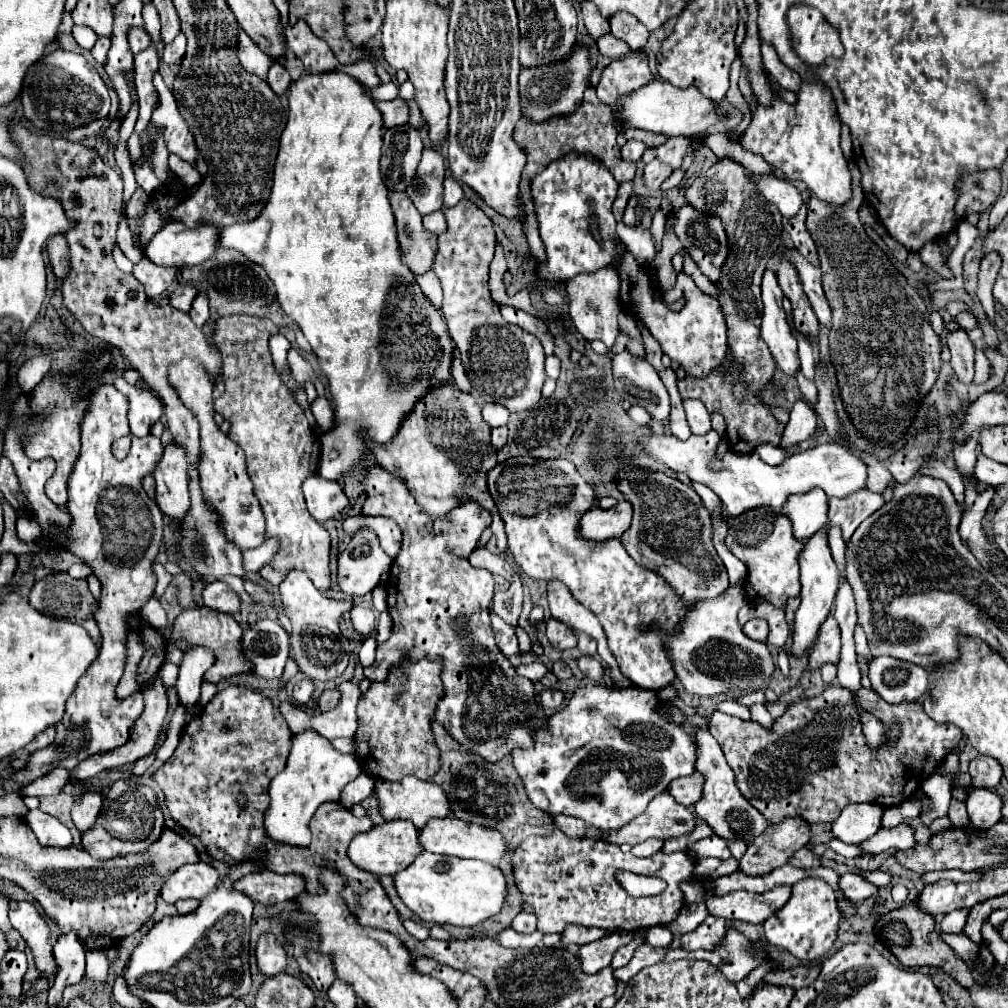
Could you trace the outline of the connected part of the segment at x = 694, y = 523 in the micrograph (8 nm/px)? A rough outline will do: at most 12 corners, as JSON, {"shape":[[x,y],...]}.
{"shape":[[625,468],[621,536],[689,608],[727,590],[709,512],[691,486]]}

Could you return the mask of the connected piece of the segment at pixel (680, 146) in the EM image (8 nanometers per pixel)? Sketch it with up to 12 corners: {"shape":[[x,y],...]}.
{"shape":[[669,138],[655,148],[663,164],[679,168],[689,140]]}

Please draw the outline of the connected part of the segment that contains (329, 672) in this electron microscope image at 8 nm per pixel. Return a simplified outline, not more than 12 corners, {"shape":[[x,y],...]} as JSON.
{"shape":[[299,570],[279,584],[291,656],[319,682],[345,672],[351,644],[327,598]]}

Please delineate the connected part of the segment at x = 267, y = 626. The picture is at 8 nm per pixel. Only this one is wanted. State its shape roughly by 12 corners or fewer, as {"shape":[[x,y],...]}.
{"shape":[[277,620],[243,630],[251,674],[279,678],[287,632]]}

